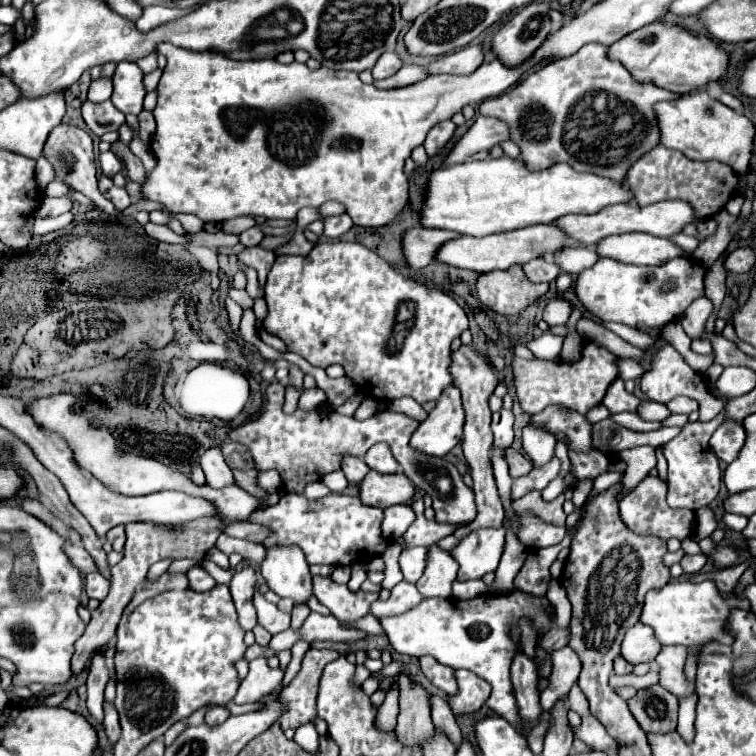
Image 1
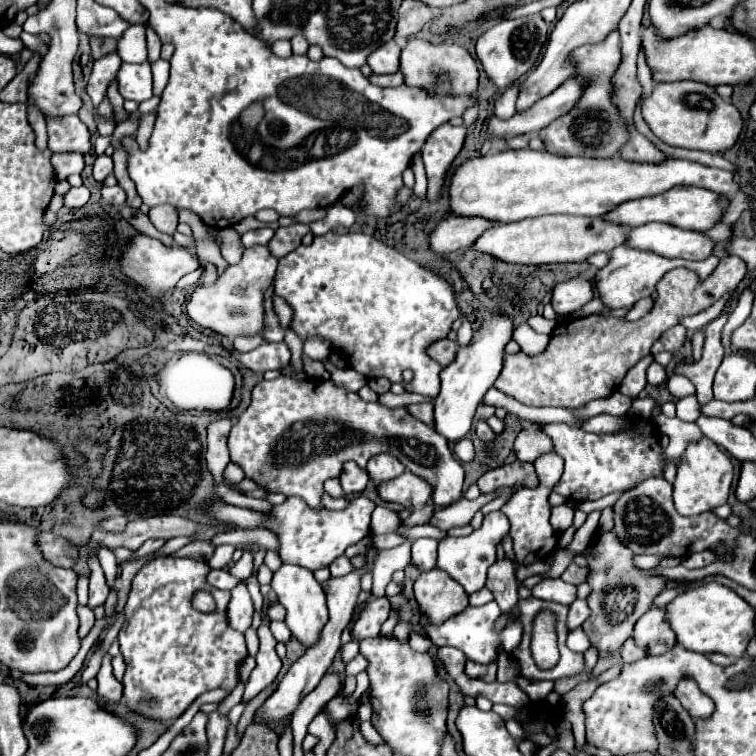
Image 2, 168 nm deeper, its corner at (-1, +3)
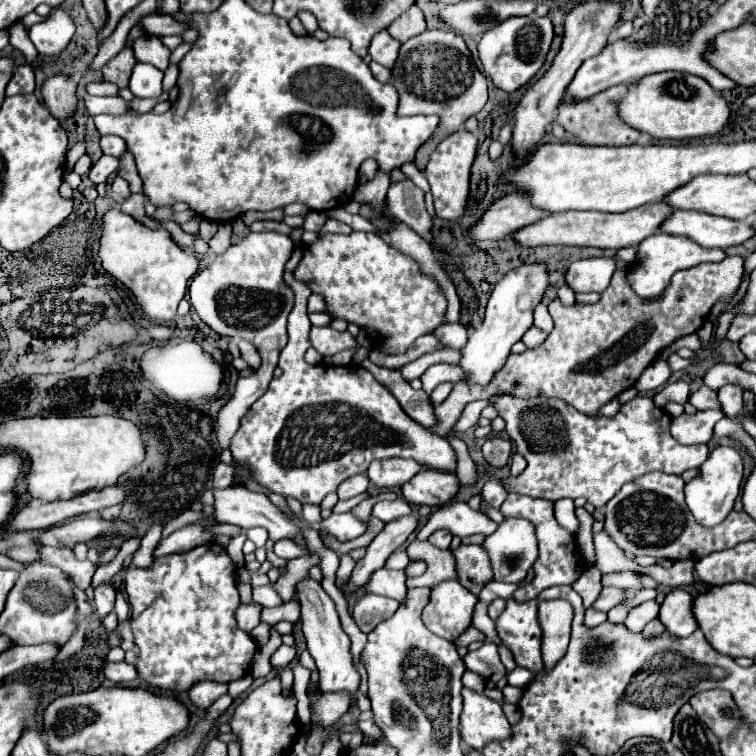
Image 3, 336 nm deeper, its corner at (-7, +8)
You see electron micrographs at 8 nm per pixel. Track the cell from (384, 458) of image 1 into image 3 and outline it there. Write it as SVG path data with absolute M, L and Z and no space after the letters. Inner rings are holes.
M384 458L374 460L368 468L368 478L380 488L394 488L408 482L422 466L412 458Z

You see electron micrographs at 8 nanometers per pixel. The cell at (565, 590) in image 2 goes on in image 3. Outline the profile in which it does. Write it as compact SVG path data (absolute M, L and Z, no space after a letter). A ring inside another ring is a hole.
M592 566L592 568L586 568L584 572L582 572L582 576L572 584L572 588L582 596L586 608L592 606L592 602L596 600L596 596L598 596L600 590L602 590L600 578L602 578L600 570L598 570L596 566Z

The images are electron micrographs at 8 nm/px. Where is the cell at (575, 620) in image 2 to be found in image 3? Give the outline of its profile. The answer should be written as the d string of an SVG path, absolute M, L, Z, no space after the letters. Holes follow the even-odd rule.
M602 588L598 600L592 604L592 608L600 610L600 612L608 612L616 604L620 604L622 598L624 598L624 590L622 588Z

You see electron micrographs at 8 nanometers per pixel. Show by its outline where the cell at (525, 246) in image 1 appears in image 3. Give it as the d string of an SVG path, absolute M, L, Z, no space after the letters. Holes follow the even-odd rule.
M664 202L656 204L644 204L640 208L622 212L622 214L606 214L606 212L560 212L546 216L532 226L524 226L512 234L512 240L516 240L524 248L538 248L538 246L578 246L578 248L626 248L636 246L646 236L652 236L658 232L660 222L664 222L666 216L672 214L672 208Z

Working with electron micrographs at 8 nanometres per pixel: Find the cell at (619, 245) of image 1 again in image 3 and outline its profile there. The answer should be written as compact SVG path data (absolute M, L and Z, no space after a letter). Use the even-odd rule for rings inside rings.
M674 210L662 224L660 232L672 236L684 236L694 240L702 248L720 248L742 244L752 236L752 228L740 220L728 220L722 216L712 216L704 212Z

